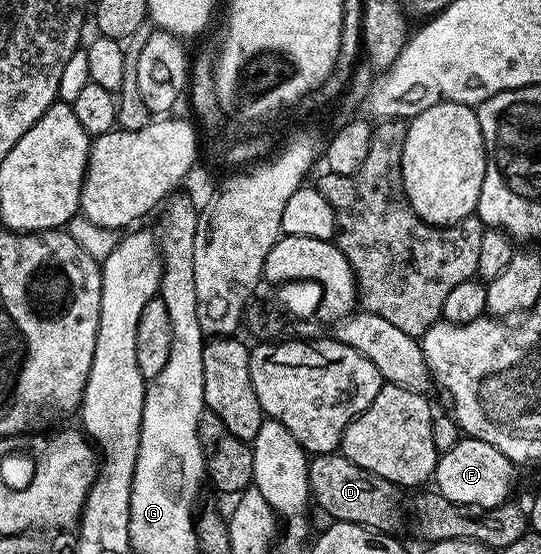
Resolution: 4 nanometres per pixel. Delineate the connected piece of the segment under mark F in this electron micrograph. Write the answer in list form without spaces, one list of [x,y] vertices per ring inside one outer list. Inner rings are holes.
[[[461,437],[454,449],[443,452],[437,458],[434,487],[442,497],[458,501],[462,505],[497,507],[513,498],[512,486],[516,483],[516,471],[517,464],[510,462],[506,453],[494,449],[494,445]]]

